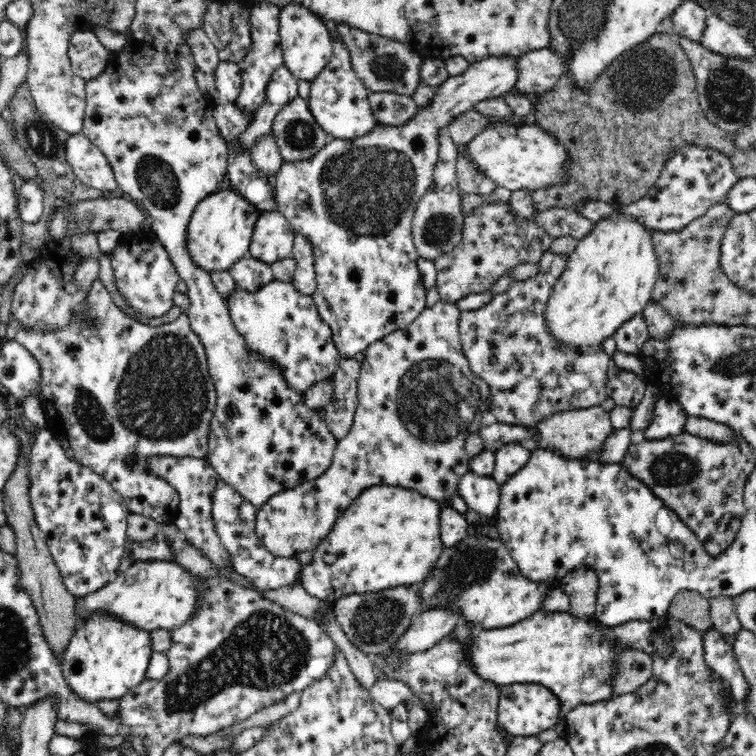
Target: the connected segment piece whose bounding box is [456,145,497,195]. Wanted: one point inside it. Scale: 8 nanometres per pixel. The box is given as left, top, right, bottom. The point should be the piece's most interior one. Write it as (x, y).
(470, 179)

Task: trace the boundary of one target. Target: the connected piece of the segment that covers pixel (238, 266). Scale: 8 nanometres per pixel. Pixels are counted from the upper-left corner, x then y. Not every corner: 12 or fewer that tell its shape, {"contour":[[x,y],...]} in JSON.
{"contour":[[251,254],[228,267],[236,287],[248,292],[274,279],[271,264]]}

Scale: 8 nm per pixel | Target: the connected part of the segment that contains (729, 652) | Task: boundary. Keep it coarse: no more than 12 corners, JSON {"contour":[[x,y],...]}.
{"contour":[[702,632],[703,659],[730,686],[736,702],[748,685],[733,643]]}

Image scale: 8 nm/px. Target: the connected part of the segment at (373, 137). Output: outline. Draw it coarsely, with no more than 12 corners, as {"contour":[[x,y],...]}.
{"contour":[[449,77],[411,122],[275,172],[342,358],[426,309],[411,235],[437,132],[517,86]]}

